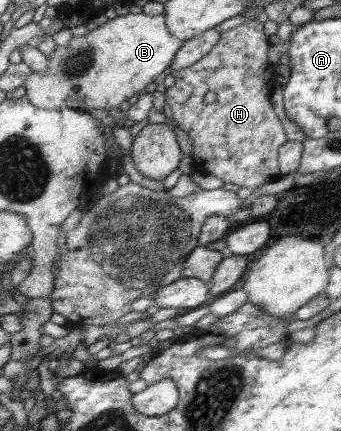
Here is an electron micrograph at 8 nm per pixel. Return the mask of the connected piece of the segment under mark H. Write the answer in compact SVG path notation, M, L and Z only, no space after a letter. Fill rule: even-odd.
M256 19L244 22L220 34L220 40L214 48L192 66L175 70L174 85L167 87L166 104L172 111L172 120L176 120L179 127L190 135L192 140L193 173L215 176L223 183L231 183L241 188L258 190L261 186L274 182L278 178L279 149L282 138L286 140L286 132L282 130L282 122L276 116L270 94L274 88L274 80L266 82L264 88L264 74L274 74L268 66L268 36L262 32L262 23ZM210 92L216 93L216 102L204 104L203 96Z

